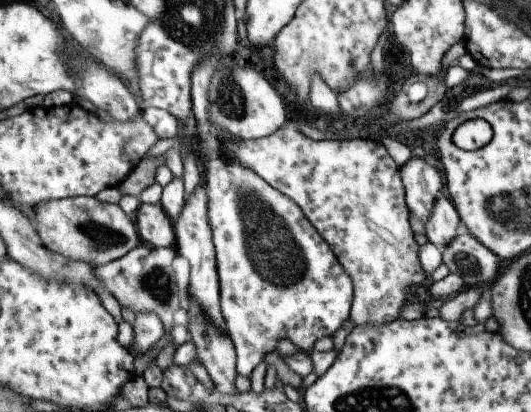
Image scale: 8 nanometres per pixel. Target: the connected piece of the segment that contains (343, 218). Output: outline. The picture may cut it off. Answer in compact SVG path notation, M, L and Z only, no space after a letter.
M289 123L273 135L258 140L235 140L232 134L224 134L223 151L234 152L235 159L244 168L250 168L272 187L295 200L308 220L331 245L340 264L352 275L352 280L355 280L356 298L351 319L356 326L390 325L399 319L398 315L412 285L429 284L419 259L421 247L414 239L415 232L411 225L411 209L407 205L402 169L379 140L369 137L353 140L308 139L298 125Z

